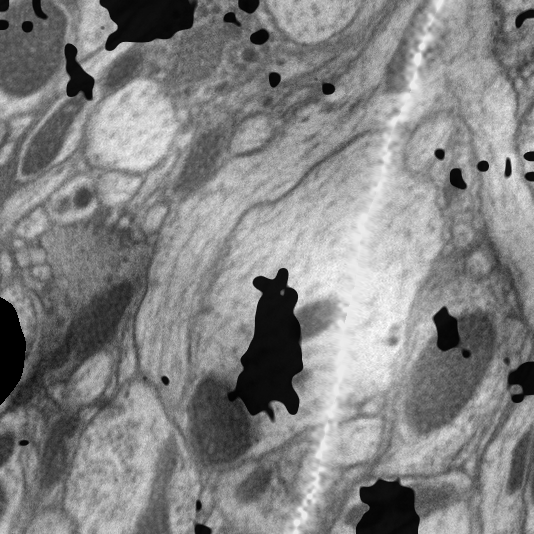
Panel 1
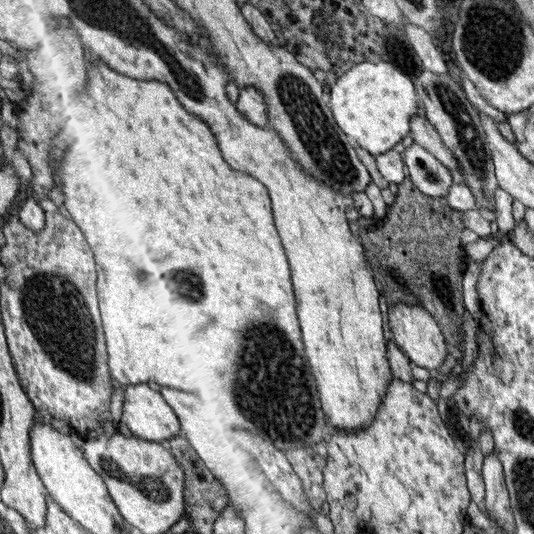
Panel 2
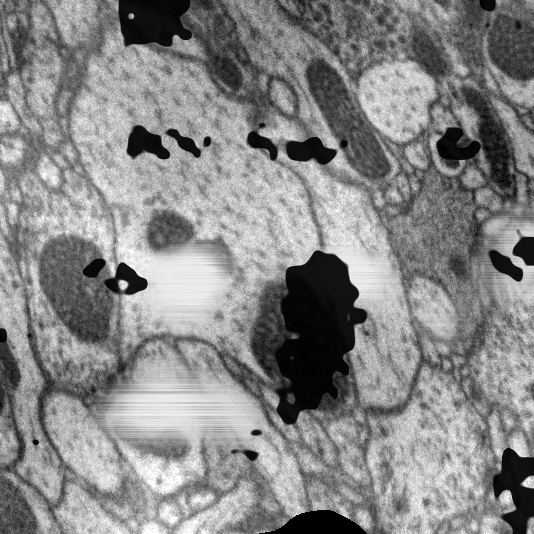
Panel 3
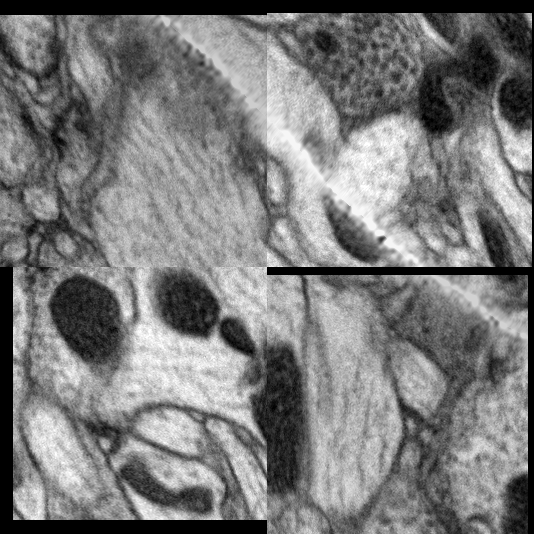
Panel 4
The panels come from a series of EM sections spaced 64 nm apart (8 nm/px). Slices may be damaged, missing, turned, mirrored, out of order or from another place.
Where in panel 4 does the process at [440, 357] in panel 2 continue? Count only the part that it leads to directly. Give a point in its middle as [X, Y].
[424, 386]

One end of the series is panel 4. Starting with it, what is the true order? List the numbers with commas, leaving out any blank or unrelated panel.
4, 3, 2, 1

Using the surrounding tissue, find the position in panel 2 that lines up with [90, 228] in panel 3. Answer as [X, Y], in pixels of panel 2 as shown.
[67, 262]

